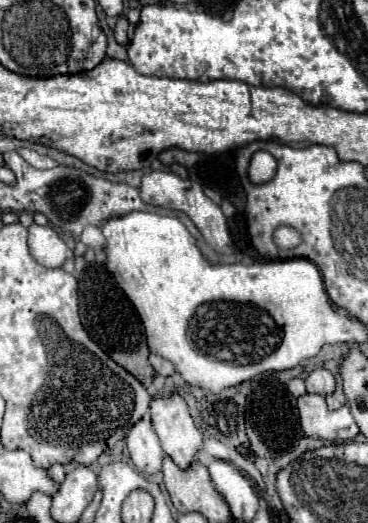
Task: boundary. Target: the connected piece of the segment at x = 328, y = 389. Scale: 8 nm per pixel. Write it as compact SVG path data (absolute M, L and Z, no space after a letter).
M315 369L307 379L305 379L305 385L307 385L307 393L317 393L317 395L333 395L335 393L335 377L331 371L327 369Z

